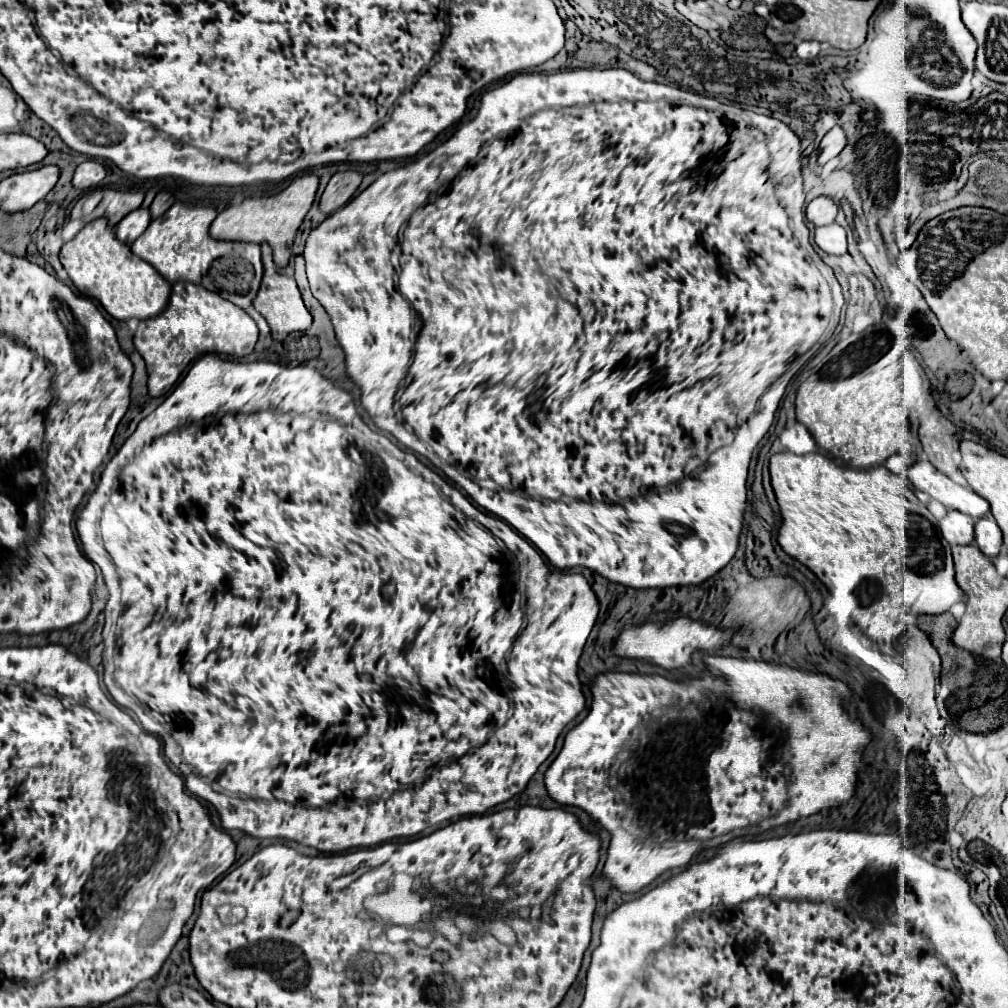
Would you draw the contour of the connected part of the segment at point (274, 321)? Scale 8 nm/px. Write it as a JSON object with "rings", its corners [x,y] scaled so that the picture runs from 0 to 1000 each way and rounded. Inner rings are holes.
{"rings":[[[260,241],[260,261],[262,261],[262,277],[258,283],[258,289],[252,297],[252,305],[254,309],[266,318],[268,326],[270,326],[270,334],[274,338],[282,338],[286,334],[286,330],[290,328],[304,328],[310,322],[310,311],[306,309],[306,305],[300,299],[298,287],[294,283],[294,279],[290,275],[278,273],[274,269],[274,263],[270,261],[270,247],[266,241]]]}

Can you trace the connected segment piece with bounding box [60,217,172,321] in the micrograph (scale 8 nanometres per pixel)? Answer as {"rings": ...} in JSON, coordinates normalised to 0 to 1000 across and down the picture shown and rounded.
{"rings":[[[103,215],[87,221],[60,247],[60,261],[63,263],[75,287],[85,295],[97,297],[113,316],[127,318],[131,314],[155,314],[169,299],[171,283],[149,261],[135,255],[127,243],[119,241]]]}

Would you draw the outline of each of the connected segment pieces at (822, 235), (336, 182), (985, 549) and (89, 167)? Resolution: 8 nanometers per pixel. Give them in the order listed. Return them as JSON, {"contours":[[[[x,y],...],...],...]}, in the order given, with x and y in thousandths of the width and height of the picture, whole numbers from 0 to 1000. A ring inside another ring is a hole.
{"contours":[[[[825,221],[825,223],[819,223],[819,225],[810,225],[808,239],[815,249],[825,251],[825,253],[839,251],[839,245],[841,245],[839,229],[831,221]]],[[[339,170],[329,174],[329,178],[325,180],[317,195],[317,209],[325,213],[341,205],[347,199],[347,195],[353,191],[357,180],[359,180],[359,174],[353,170]]],[[[974,513],[974,515],[968,517],[968,539],[970,539],[972,547],[982,555],[986,555],[992,549],[992,545],[994,545],[994,527],[988,521],[986,515]]],[[[83,160],[81,164],[77,164],[71,182],[77,188],[89,188],[89,186],[97,184],[103,176],[105,176],[105,168],[103,168],[101,162],[97,162],[97,160]]]]}

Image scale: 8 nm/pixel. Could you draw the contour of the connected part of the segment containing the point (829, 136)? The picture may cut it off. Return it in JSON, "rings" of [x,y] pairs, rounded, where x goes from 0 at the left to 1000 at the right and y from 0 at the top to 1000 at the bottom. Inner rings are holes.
{"rings":[[[829,124],[829,126],[825,126],[819,134],[817,134],[817,138],[815,138],[815,142],[813,142],[813,146],[812,146],[812,162],[813,164],[817,164],[817,162],[821,162],[823,158],[827,158],[837,146],[839,146],[839,132],[837,132],[837,128],[833,126],[833,124]]]}

